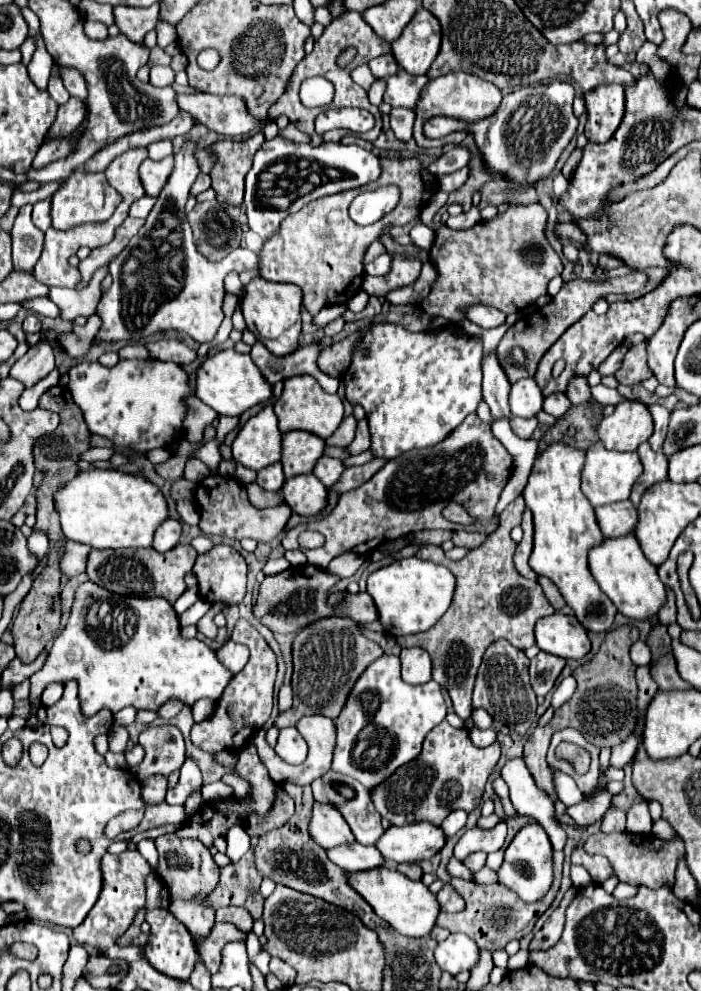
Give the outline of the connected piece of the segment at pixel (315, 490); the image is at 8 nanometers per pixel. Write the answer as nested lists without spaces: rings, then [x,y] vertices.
[[[310,473],[310,475],[286,479],[284,487],[282,487],[282,495],[284,495],[286,505],[294,513],[304,515],[304,517],[312,517],[312,515],[318,515],[326,507],[328,491],[320,483],[320,479],[316,479]]]

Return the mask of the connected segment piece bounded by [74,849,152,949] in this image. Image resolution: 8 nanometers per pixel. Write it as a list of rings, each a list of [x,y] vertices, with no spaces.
[[[122,851],[120,855],[104,855],[102,863],[102,891],[92,907],[92,913],[84,919],[84,925],[74,929],[74,939],[78,943],[94,945],[108,949],[108,945],[116,945],[116,939],[126,933],[136,913],[146,905],[146,877],[152,873],[148,861],[138,851]]]

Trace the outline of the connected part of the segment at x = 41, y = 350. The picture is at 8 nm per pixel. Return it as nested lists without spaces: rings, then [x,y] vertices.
[[[44,333],[44,339],[40,343],[36,343],[34,347],[30,347],[28,353],[14,363],[10,377],[22,381],[26,387],[32,387],[36,381],[46,377],[54,367],[56,367],[54,345],[52,345],[48,333]]]

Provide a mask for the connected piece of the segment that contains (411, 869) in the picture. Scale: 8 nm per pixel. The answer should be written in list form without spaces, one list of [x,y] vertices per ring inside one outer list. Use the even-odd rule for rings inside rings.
[[[400,863],[400,865],[396,865],[396,869],[400,873],[404,873],[406,877],[410,877],[412,881],[420,881],[420,877],[422,877],[422,869],[418,863]]]

